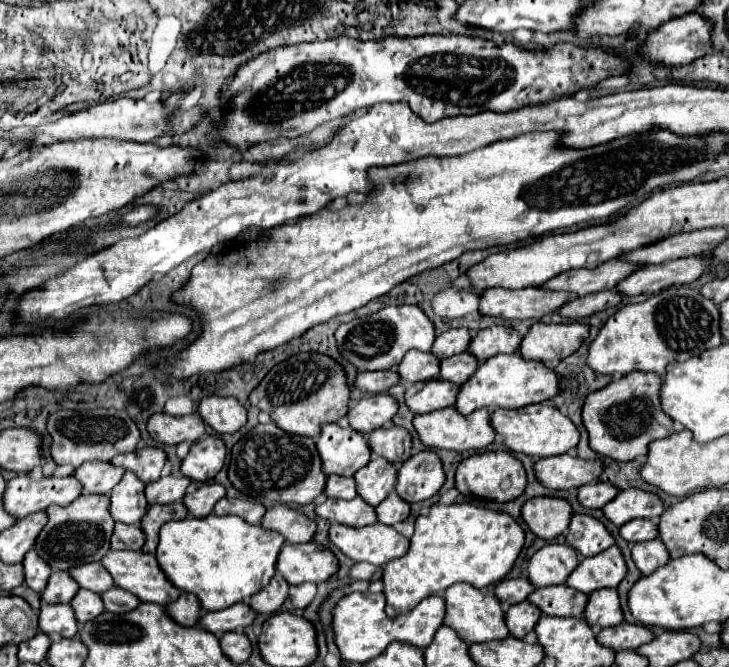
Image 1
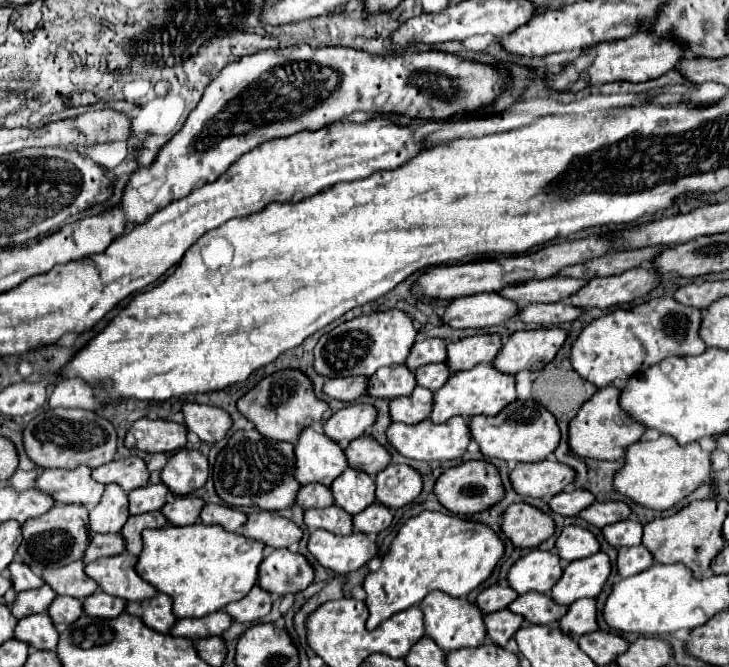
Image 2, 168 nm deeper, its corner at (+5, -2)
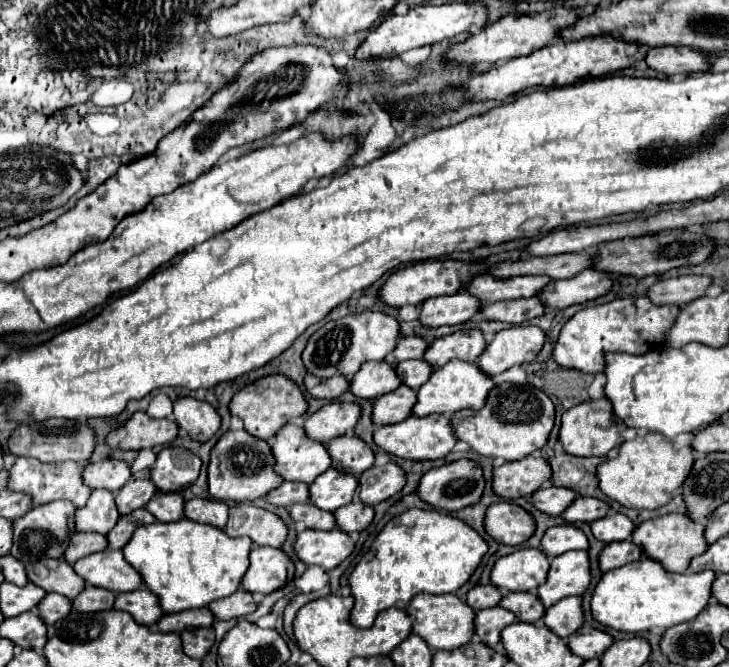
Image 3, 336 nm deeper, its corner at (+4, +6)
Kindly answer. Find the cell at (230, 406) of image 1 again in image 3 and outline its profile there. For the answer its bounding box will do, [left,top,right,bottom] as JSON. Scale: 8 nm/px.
[174,398,222,442]

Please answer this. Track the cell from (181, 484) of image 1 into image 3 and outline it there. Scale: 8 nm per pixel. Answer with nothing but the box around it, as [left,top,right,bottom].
[116,480,156,514]

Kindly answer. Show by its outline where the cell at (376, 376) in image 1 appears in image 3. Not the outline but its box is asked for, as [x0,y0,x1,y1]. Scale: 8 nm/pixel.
[304,374,350,400]

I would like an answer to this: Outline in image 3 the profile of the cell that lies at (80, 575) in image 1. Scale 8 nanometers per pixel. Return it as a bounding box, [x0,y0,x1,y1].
[26,558,86,598]

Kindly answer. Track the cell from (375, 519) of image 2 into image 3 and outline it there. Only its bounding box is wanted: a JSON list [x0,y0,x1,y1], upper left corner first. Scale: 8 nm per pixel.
[334,500,374,532]

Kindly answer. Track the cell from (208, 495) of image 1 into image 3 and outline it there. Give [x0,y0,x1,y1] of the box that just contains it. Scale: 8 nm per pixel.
[148,492,184,522]

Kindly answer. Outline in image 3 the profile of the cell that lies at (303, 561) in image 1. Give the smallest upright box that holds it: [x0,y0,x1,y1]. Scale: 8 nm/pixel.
[242,546,294,594]

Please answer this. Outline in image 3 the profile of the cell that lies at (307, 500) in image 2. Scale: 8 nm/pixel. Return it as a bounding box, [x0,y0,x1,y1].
[266,482,310,508]

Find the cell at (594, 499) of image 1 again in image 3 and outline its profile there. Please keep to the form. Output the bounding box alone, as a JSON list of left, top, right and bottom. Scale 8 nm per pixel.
[532,486,578,516]

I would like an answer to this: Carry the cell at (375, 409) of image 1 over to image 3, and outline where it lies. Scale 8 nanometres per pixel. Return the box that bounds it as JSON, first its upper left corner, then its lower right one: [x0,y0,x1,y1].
[306,402,362,444]

